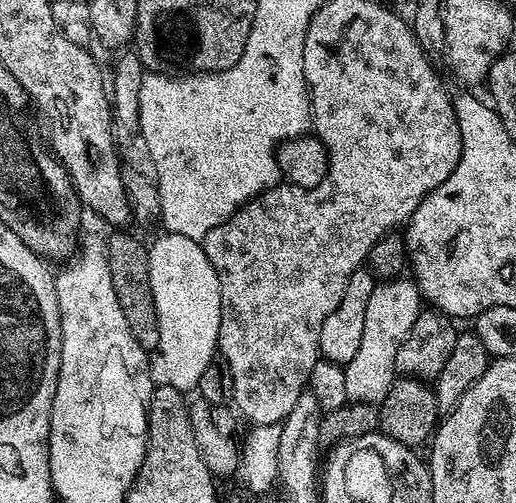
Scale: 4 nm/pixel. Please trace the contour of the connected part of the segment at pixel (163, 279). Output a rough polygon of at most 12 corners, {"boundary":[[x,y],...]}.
{"boundary":[[150,242],[163,381],[218,354],[222,288],[200,242]]}

